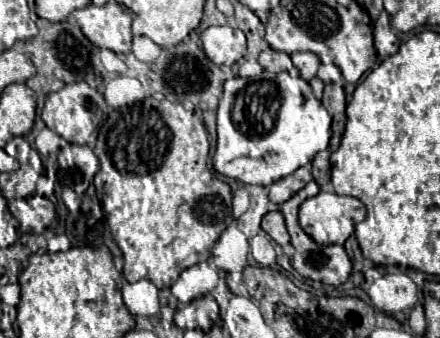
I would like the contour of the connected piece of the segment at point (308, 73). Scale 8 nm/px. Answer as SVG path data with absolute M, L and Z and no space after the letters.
M292 53L290 59L292 59L292 63L298 67L300 77L302 77L304 81L310 83L310 81L316 77L316 71L318 71L318 67L320 67L320 59L318 59L316 55L312 55L312 53Z

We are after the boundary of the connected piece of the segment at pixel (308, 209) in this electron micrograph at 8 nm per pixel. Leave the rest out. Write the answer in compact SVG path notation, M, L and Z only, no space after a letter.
M318 193L300 205L300 227L318 245L344 245L356 223L366 217L366 207L356 197Z

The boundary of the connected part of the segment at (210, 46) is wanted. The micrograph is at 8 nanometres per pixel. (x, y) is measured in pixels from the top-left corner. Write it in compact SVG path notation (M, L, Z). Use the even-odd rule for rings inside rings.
M228 25L208 27L202 35L202 49L212 63L218 67L234 65L246 53L246 37L240 29L232 29Z

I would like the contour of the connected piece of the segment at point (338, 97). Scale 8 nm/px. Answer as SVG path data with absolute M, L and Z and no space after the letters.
M326 85L324 87L324 99L322 99L324 107L328 109L328 113L332 115L332 129L336 133L342 133L344 131L344 125L346 125L346 99L344 99L344 89L342 87L332 87L332 85Z

